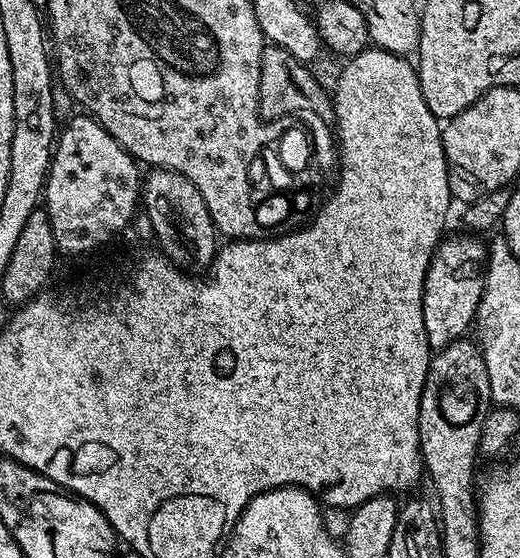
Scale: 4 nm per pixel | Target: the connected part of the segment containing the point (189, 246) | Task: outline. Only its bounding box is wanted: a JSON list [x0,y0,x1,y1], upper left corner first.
[140,168,218,272]

